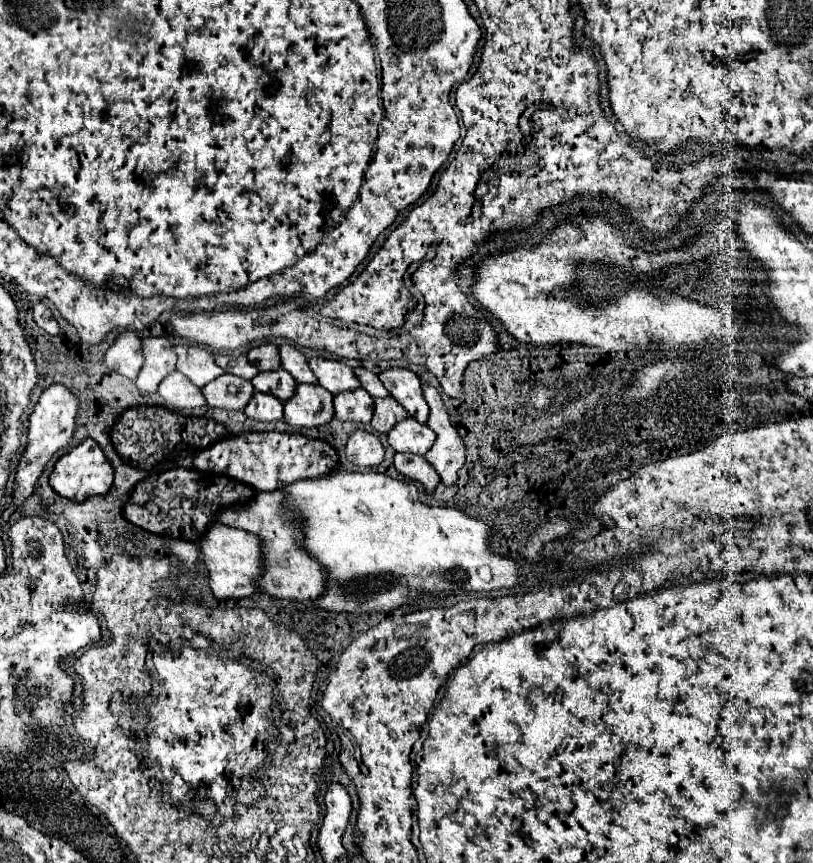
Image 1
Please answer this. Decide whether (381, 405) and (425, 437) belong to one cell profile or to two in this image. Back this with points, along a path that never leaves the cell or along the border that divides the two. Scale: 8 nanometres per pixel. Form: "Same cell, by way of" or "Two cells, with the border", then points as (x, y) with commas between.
Two cells, with the border (387, 435), (394, 426), (397, 426), (399, 423), (402, 423), (402, 420), (409, 417)

